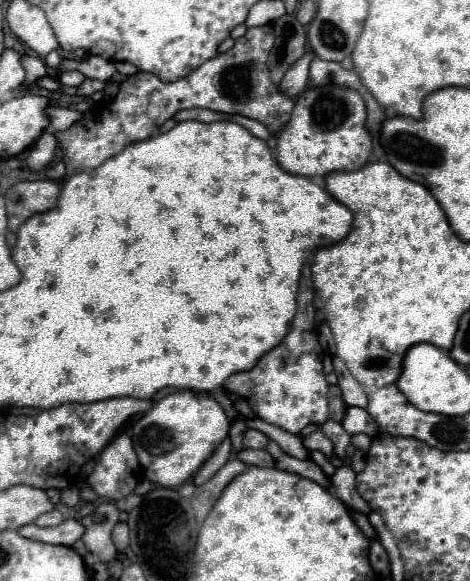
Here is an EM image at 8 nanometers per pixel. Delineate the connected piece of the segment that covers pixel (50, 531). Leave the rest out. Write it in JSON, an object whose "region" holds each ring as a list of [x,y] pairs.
{"region":[[[65,520],[57,528],[39,528],[35,524],[27,524],[25,528],[17,530],[23,538],[39,540],[45,544],[61,544],[61,546],[71,546],[75,540],[81,538],[81,524],[77,520]]]}

